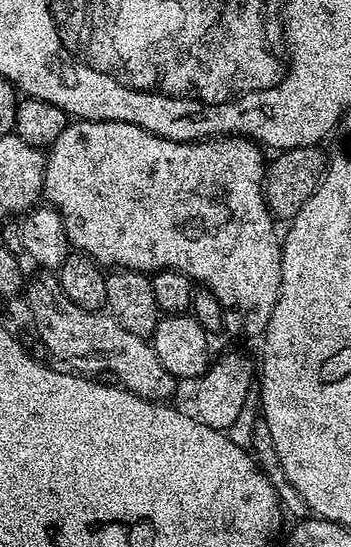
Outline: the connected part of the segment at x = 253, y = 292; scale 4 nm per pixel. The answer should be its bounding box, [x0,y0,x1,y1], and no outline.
[43,119,282,339]

